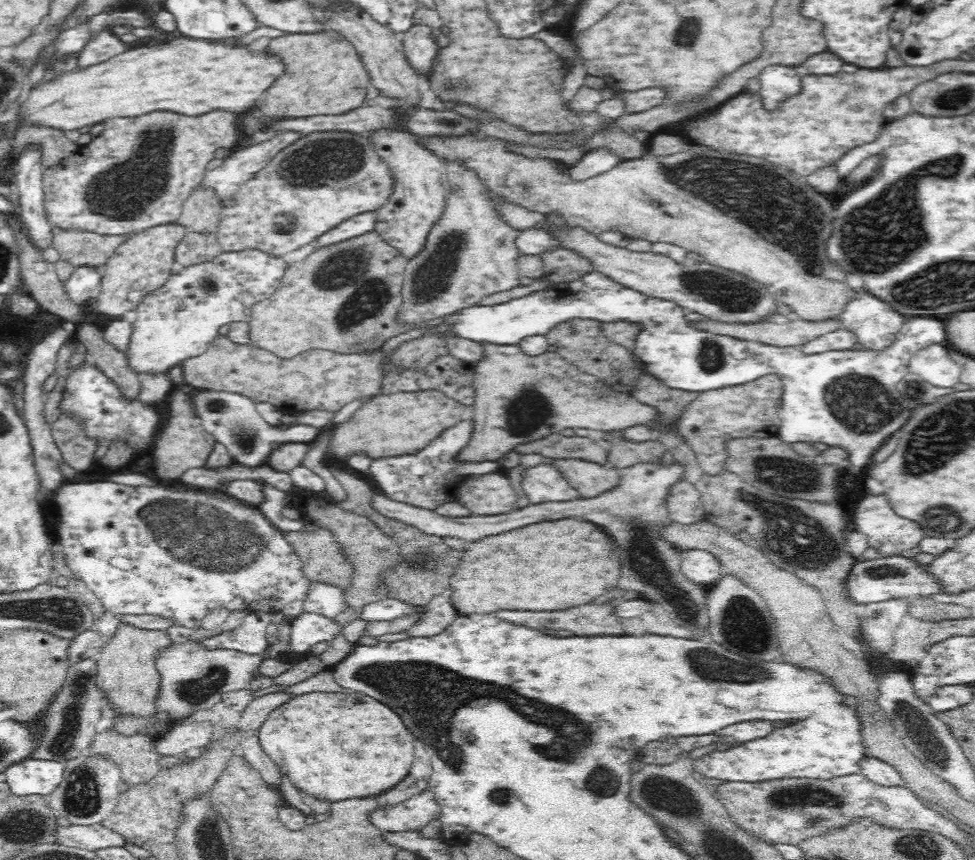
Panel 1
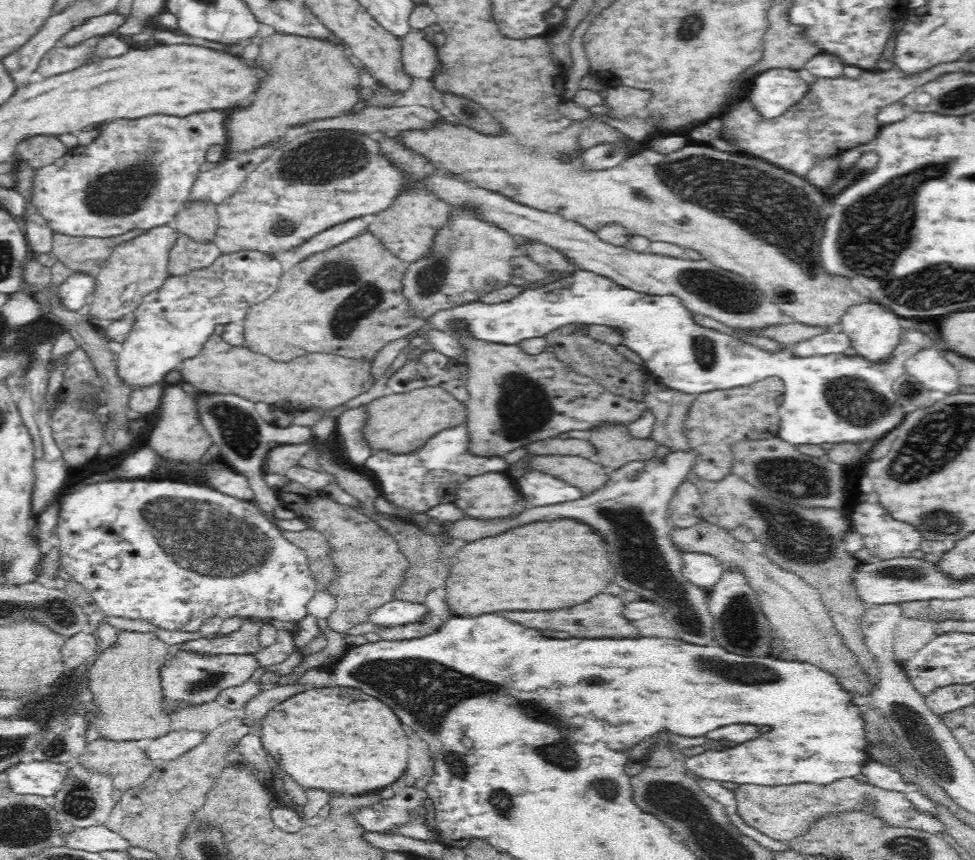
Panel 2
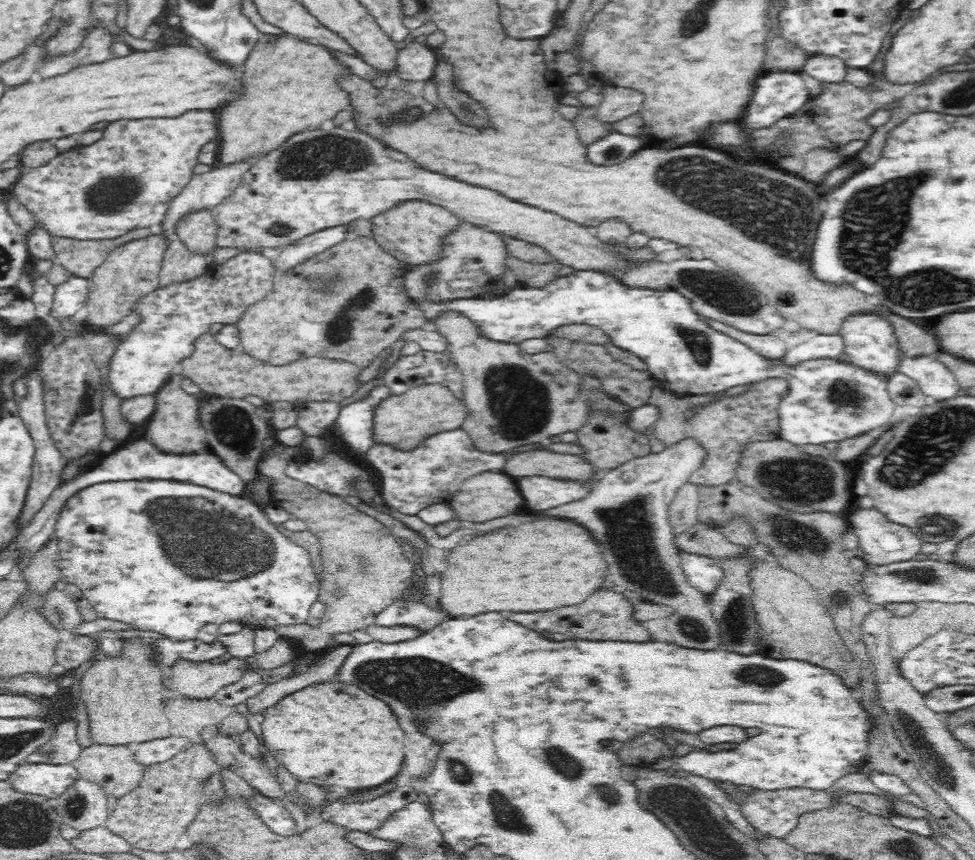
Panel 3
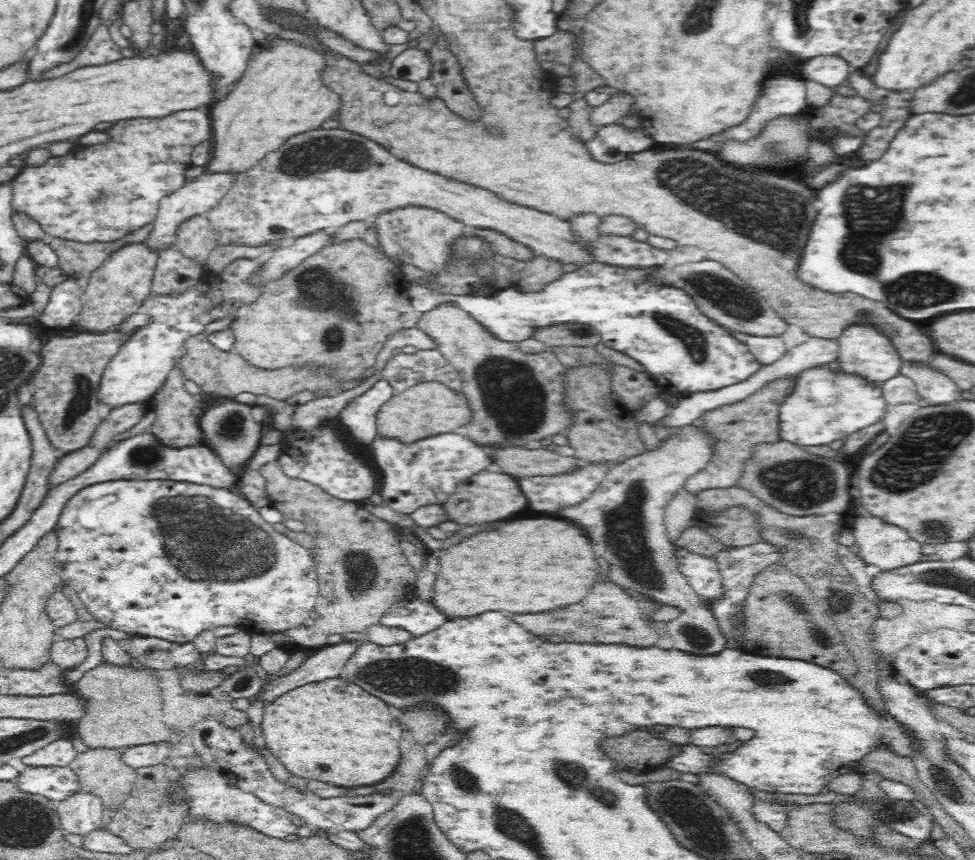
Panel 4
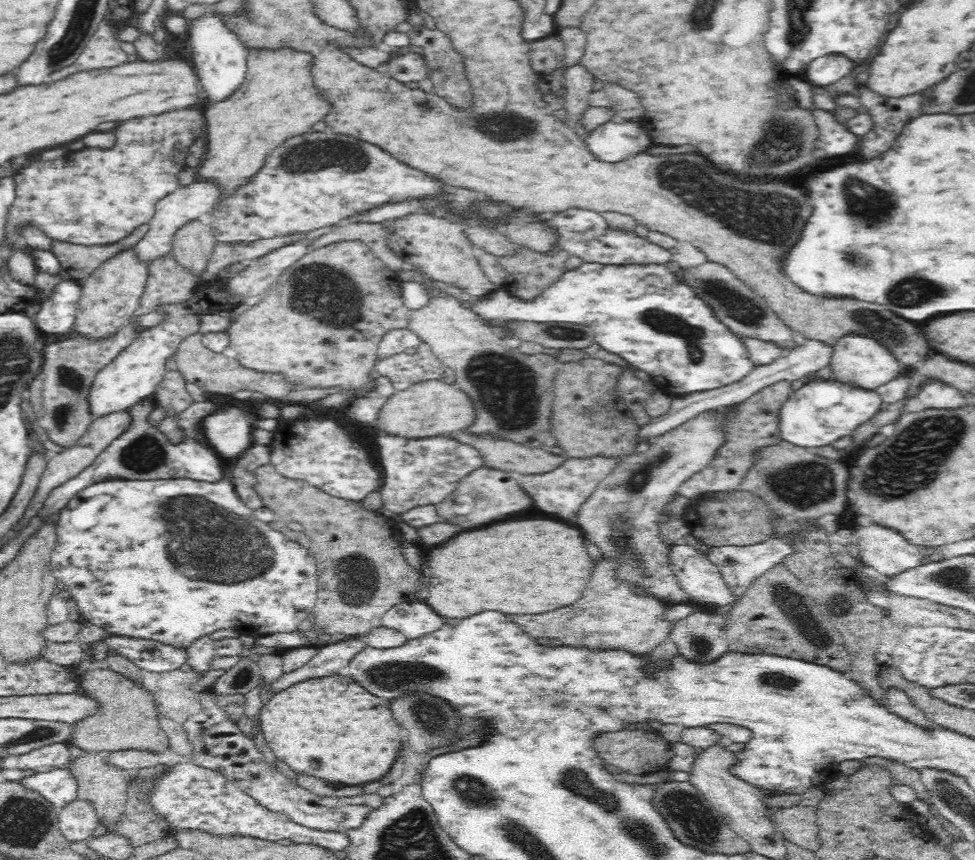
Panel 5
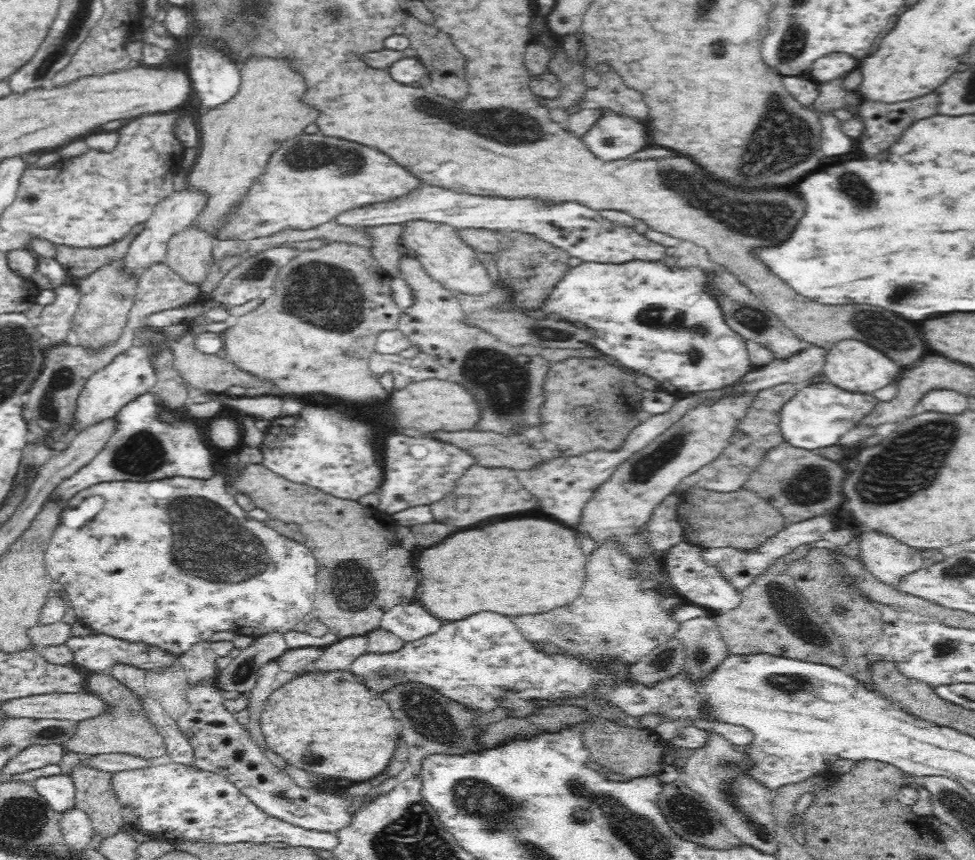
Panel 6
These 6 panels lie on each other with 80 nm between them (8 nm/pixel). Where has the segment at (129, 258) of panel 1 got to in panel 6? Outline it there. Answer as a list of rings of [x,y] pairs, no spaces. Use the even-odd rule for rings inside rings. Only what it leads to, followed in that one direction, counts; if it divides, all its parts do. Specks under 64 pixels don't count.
[[[120,261],[96,269],[86,277],[79,278],[78,292],[81,295],[78,310],[71,326],[72,340],[87,352],[100,352],[120,338],[127,326],[128,311],[133,303],[138,277],[123,276],[119,272]]]

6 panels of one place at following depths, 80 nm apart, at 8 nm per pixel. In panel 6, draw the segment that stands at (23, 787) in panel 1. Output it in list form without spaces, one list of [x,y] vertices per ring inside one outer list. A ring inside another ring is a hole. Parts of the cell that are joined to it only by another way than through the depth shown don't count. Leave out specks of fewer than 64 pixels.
[[[58,774],[38,778],[32,782],[38,794],[49,804],[49,808],[60,813],[72,809],[75,803],[75,786],[69,775]]]

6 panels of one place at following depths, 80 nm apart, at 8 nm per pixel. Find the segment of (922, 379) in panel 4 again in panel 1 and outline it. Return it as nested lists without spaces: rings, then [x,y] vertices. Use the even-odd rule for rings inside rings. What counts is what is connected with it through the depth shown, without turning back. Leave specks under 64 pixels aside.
[[[936,344],[915,352],[908,359],[908,370],[912,374],[922,376],[926,382],[930,382],[936,388],[954,388],[958,384],[958,364],[952,362],[946,354],[948,350],[942,350]]]

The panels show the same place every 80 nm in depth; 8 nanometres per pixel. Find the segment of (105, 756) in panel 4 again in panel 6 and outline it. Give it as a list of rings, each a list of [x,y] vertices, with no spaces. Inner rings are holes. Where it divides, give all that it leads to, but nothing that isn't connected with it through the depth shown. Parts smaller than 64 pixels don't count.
[[[77,764],[72,768],[69,776],[73,780],[76,792],[75,792],[75,803],[73,808],[83,812],[92,821],[91,827],[92,832],[100,838],[110,838],[114,834],[121,833],[122,826],[122,812],[120,806],[114,801],[115,796],[109,788],[109,778],[111,777],[110,772],[104,772],[102,770],[94,770],[87,766],[79,766]]]

